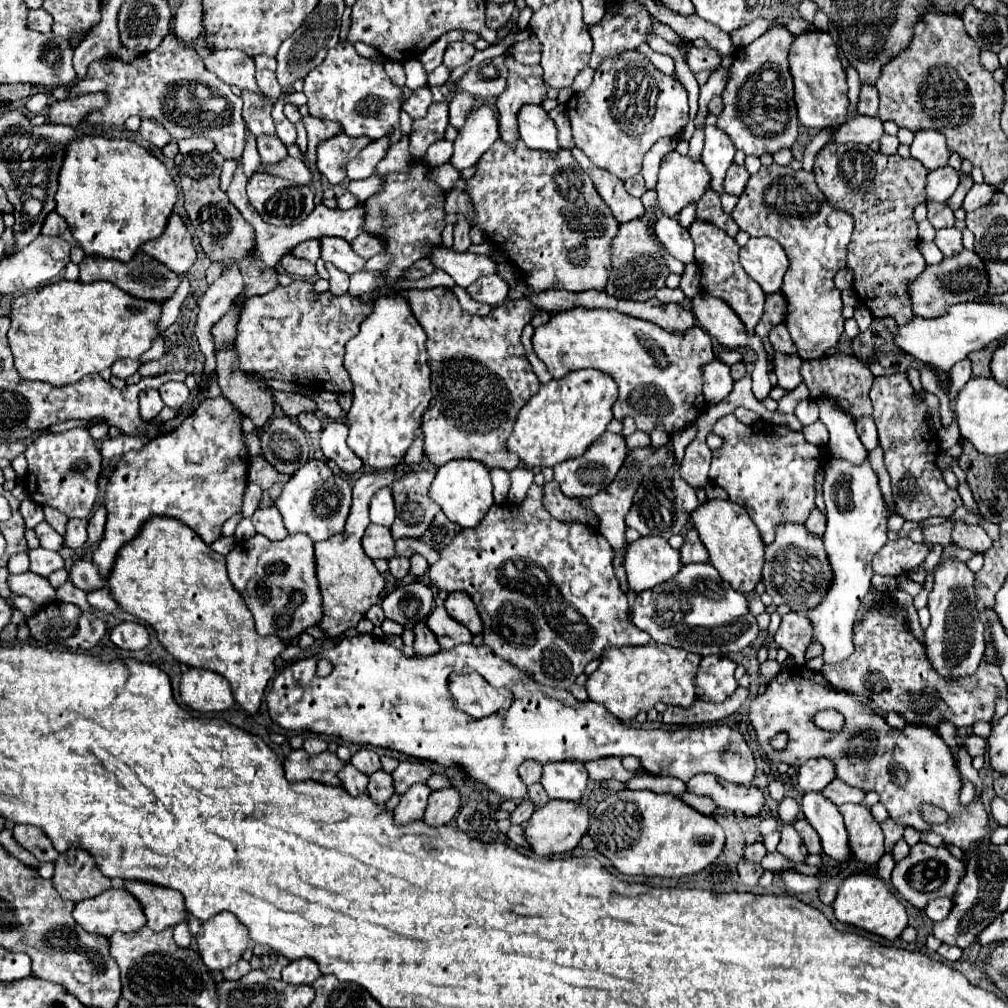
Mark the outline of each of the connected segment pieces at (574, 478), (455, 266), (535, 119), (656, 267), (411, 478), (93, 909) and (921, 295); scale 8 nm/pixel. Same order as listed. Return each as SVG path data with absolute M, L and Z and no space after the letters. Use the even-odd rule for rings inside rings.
M603 433L603 437L599 437L599 441L595 441L587 453L583 453L583 457L575 457L575 461L563 461L559 465L555 465L555 481L559 483L561 491L565 497L571 499L579 499L579 497L589 497L595 495L599 491L603 491L617 475L617 471L621 469L625 457L627 457L627 445L625 445L625 437L623 435L615 435L615 433Z
M443 245L439 249L433 249L429 259L437 269L447 271L459 287L467 287L471 285L471 281L477 281L479 277L497 273L497 263L491 257L473 253L455 253L453 249L445 249Z
M527 105L519 111L519 133L529 149L557 153L557 127L541 105Z
M641 197L641 201L647 209L643 221L629 221L627 225L621 225L617 237L611 243L611 275L605 285L607 295L631 301L647 301L655 297L657 289L665 285L665 277L669 275L669 269L659 253L659 241L647 229L651 207L657 203L657 197Z
M415 469L407 471L393 483L393 499L397 513L391 525L391 533L395 539L421 537L435 513L441 511L439 505L429 497L433 477L433 471Z
M123 887L107 889L99 897L77 903L73 919L83 929L103 937L111 937L115 931L135 933L147 923L139 901Z
M963 249L955 257L943 259L941 263L927 265L927 269L919 277L907 283L907 293L911 297L913 313L921 317L939 317L947 313L951 305L973 301L975 293L983 295L985 291L987 291L987 271L983 269L983 261L975 251L967 251L967 249ZM923 305L927 305L927 311L923 309Z

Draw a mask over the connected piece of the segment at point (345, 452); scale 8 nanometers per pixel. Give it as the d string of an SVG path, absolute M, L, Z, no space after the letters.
M331 421L321 431L321 451L327 459L335 461L343 473L357 473L361 469L361 459L345 443L347 425L343 421Z

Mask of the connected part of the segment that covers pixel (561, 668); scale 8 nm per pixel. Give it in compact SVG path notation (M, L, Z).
M531 485L527 497L521 501L521 503L515 503L515 505L493 505L489 509L489 513L483 517L483 521L477 525L477 527L471 527L471 529L461 529L455 539L443 547L439 551L439 561L433 563L429 567L429 577L431 581L435 581L435 585L441 589L441 591L447 591L447 593L453 593L453 591L465 591L473 603L477 605L477 611L483 619L483 639L485 639L485 645L489 645L495 653L499 653L503 659L511 661L515 667L519 667L521 671L525 671L529 677L533 677L537 683L541 685L549 685L549 687L557 687L557 689L569 689L577 675L583 673L585 665L593 659L599 659L603 649L609 645L609 639L611 639L611 645L615 647L623 647L623 645L647 645L651 641L651 637L639 629L635 629L635 625L629 621L627 613L629 613L629 603L627 603L627 595L621 591L621 585L615 577L615 569L613 569L613 549L611 545L607 545L607 539L597 531L597 529L589 529L587 525L581 525L581 523L563 523L563 521L557 521L553 519L547 511L543 511L543 489L541 485Z

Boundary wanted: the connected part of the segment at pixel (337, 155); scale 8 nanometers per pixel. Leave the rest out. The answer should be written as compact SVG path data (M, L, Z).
M339 133L317 147L317 169L327 177L331 185L337 185L345 179L345 165L367 145L365 137L351 139L345 133Z

